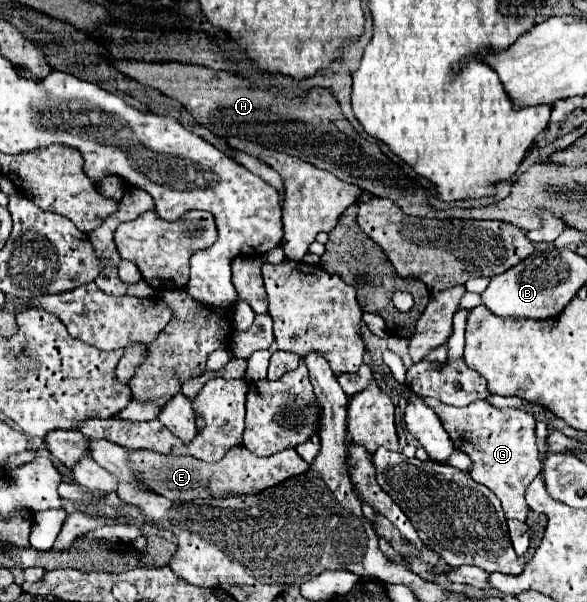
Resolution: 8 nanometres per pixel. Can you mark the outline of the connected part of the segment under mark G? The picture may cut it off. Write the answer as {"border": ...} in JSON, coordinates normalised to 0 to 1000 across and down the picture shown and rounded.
{"border":[[[722,661],[722,668],[750,694],[756,714],[770,728],[773,744],[794,751],[807,764],[801,791],[811,801],[831,807],[852,827],[862,860],[896,864],[899,837],[893,831],[893,814],[910,794],[923,787],[923,764],[910,721],[913,694],[886,678],[848,681],[828,664],[811,664],[790,678],[753,671],[739,661]]]}

